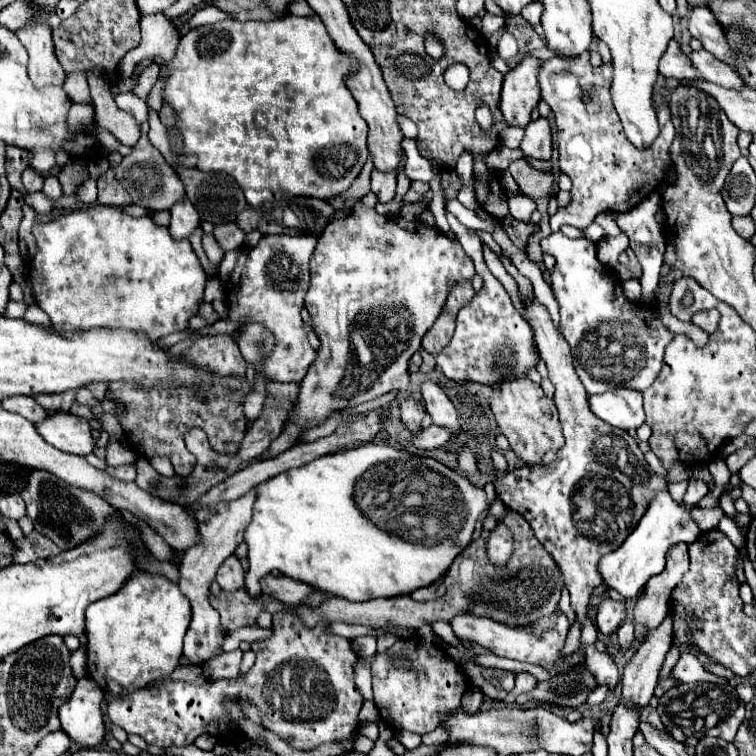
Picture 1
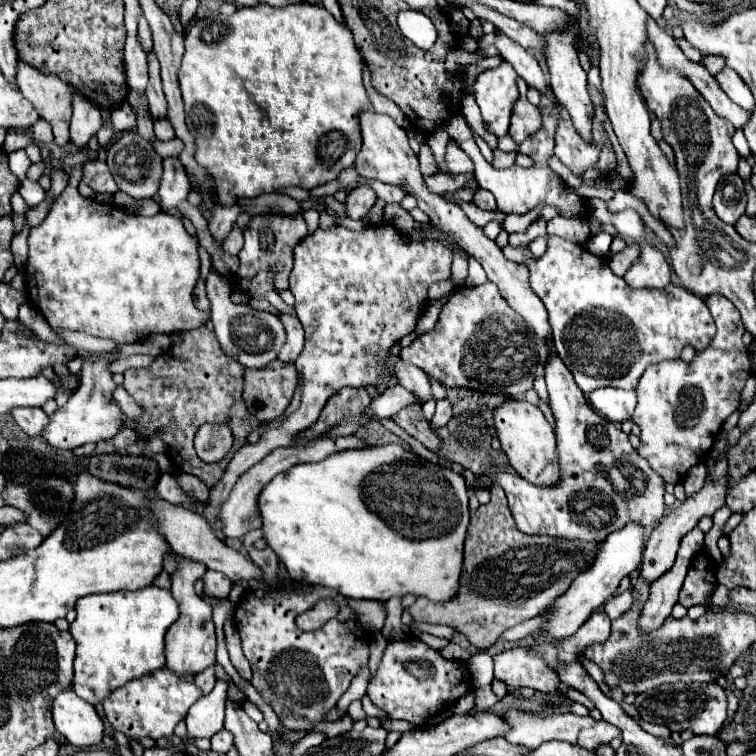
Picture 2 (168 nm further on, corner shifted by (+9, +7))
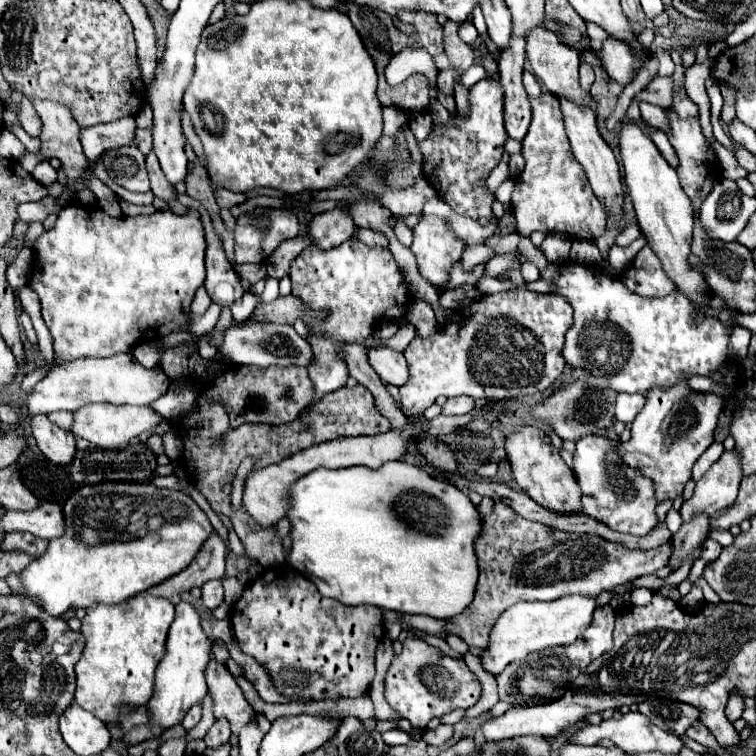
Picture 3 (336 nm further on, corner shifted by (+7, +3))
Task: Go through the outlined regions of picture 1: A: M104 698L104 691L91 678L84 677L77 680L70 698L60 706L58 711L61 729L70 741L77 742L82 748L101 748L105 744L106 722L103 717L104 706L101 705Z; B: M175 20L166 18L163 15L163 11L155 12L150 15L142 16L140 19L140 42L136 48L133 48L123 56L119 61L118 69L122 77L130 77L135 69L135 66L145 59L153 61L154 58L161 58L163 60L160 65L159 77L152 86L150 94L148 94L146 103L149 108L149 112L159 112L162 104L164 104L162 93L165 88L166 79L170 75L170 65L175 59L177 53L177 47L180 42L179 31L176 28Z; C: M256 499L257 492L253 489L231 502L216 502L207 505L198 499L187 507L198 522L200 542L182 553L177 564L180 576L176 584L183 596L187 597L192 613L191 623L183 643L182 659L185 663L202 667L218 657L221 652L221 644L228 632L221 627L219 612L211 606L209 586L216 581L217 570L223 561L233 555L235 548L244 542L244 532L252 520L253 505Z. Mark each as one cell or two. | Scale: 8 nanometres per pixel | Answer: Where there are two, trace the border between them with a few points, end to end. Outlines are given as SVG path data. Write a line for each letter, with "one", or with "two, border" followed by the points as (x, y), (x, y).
A: one
B: one
C: one

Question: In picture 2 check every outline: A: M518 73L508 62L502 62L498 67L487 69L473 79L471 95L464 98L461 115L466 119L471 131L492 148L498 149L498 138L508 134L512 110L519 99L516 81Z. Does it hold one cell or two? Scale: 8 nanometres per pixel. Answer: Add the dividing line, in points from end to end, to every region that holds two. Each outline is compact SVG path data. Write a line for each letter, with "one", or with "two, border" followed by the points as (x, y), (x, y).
A: two, border (472, 94), (481, 114), (482, 122), (498, 137)

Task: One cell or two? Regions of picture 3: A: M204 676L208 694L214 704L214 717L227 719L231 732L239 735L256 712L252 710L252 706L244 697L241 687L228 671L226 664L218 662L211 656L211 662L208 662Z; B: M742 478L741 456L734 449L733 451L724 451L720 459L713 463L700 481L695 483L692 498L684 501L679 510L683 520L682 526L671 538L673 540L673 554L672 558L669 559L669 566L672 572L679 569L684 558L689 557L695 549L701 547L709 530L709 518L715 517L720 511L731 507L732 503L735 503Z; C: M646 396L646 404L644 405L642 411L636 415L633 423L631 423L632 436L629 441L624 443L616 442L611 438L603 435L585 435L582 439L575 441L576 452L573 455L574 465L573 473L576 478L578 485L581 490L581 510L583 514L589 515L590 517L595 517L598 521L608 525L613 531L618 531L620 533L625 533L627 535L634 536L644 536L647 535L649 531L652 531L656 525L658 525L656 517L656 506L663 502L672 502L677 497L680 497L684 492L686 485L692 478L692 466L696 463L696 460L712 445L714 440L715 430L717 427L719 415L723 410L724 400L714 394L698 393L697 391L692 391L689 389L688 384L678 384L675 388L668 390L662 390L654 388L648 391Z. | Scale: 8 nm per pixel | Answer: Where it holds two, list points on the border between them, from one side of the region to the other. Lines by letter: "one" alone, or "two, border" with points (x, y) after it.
A: one
B: two, border (710, 516), (704, 512), (696, 513), (688, 521), (683, 522)
C: two, border (617, 442), (616, 449), (622, 461), (651, 481), (658, 503)

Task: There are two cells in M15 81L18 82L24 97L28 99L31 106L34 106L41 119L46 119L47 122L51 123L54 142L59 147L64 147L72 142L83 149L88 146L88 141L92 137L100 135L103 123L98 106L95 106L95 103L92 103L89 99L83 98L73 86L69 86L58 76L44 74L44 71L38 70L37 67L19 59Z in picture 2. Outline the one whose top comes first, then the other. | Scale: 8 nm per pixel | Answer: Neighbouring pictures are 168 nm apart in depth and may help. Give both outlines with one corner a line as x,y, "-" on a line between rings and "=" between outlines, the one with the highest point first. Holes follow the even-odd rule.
19,59
17,64
17,71
15,81
18,82
24,97
28,99
31,106
39,113
41,119
46,119
51,123
54,142
59,147
64,147
70,142
70,120
72,116
72,102
71,102
71,89
69,84
54,74
44,74
44,71
38,70
37,67
33,67
28,62
23,62
=
73,86
71,89
72,116
70,120
70,142
75,143
80,149
88,146
88,141
95,135
100,135
103,128
101,111
95,103
83,98

